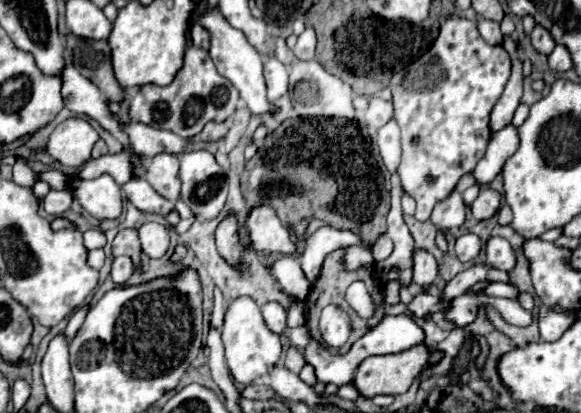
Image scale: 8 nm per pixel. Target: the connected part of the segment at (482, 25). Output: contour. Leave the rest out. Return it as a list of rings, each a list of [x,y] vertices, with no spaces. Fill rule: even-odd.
[[[478,19],[476,21],[478,25],[478,31],[482,35],[482,39],[490,45],[500,45],[502,43],[502,31],[500,31],[500,25],[496,21],[488,21],[488,19]]]

